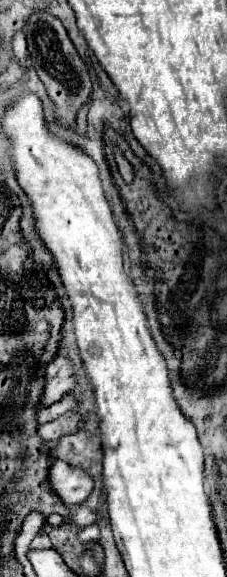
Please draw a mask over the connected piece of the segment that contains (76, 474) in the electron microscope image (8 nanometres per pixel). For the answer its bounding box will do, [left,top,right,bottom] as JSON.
[49,460,93,508]

